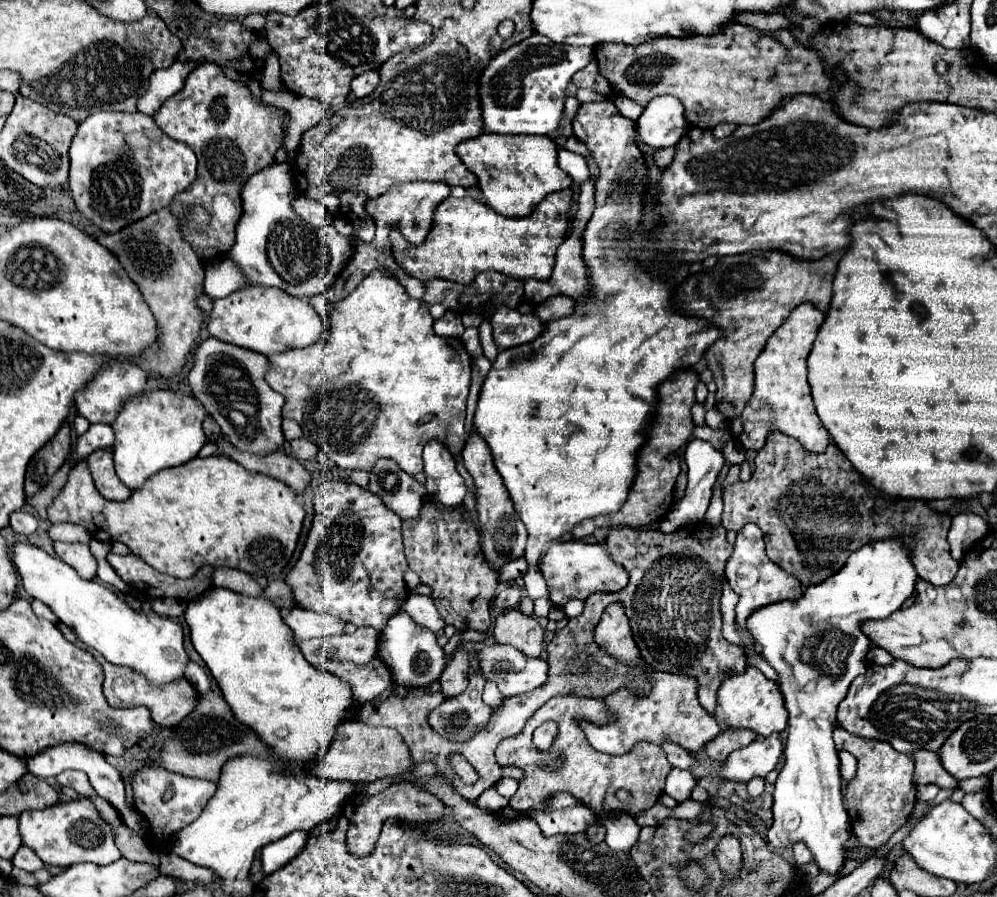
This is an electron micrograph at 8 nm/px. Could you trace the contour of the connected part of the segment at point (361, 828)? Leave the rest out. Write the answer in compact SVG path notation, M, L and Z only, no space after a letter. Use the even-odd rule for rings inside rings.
M409 781L391 783L385 791L375 793L375 795L353 795L345 803L345 809L343 809L343 815L349 819L349 829L347 829L349 853L359 855L359 857L371 855L373 843L379 839L381 825L389 817L397 817L399 821L407 821L407 823L419 823L419 821L441 819L443 811L445 811L445 807L441 807L441 801L433 799L433 795L429 795L425 791L417 791L417 787L413 787L413 783L409 783Z

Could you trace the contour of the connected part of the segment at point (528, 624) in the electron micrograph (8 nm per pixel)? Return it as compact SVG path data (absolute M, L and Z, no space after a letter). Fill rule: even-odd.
M507 609L497 617L493 637L497 643L517 647L527 657L539 657L543 651L541 625L517 609Z

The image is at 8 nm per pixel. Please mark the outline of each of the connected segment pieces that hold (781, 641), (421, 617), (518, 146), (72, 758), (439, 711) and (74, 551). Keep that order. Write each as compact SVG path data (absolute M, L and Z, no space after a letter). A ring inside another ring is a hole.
M887 537L873 541L849 555L845 567L825 579L819 585L805 589L803 597L797 601L781 601L755 611L747 619L751 635L763 645L765 661L779 673L779 687L785 697L785 707L789 711L787 727L787 747L785 747L785 765L775 783L775 805L773 805L773 825L767 831L767 841L775 849L803 841L811 853L813 861L825 873L837 873L845 863L845 843L851 835L849 815L843 807L843 783L839 775L839 755L831 739L833 729L837 727L837 707L845 699L851 681L861 675L867 667L869 639L861 633L861 623L867 619L885 619L897 611L913 593L919 575L911 563L911 555L901 537Z
M409 595L405 599L405 603L401 605L401 609L407 611L413 617L415 623L427 627L433 633L437 633L437 631L441 631L445 627L445 621L439 615L433 599L427 597L427 595Z
M481 133L457 145L465 167L479 177L487 205L503 217L527 217L545 195L573 185L573 179L557 165L557 145L545 135L495 135Z
M61 743L61 747L49 747L49 749L41 751L41 755L35 755L33 759L27 759L27 767L29 767L29 771L31 771L33 775L43 777L43 779L45 779L45 777L55 777L55 775L59 775L59 773L65 771L65 769L85 771L85 773L89 775L89 781L91 781L93 789L121 813L123 823L125 823L129 829L133 829L135 833L139 833L141 837L145 837L145 829L147 829L147 827L145 827L145 821L141 819L141 815L137 815L135 809L131 809L131 807L127 805L127 801L125 801L125 785L123 785L123 779L121 779L119 771L117 771L115 767L111 767L111 765L105 761L105 757L101 757L97 751L93 751L93 749L89 749L89 747L81 747L81 745L65 745L65 743Z
M479 673L469 675L469 685L463 693L451 699L445 699L439 707L435 707L429 713L429 725L433 727L433 731L451 741L469 741L475 733L479 733L489 723L489 717L491 717L491 709L481 699L483 685L485 685L485 679L481 679Z
M57 543L55 545L55 555L71 565L83 579L93 579L95 571L97 571L97 561L89 551L89 545L81 545L81 543L71 543L71 545L63 545Z

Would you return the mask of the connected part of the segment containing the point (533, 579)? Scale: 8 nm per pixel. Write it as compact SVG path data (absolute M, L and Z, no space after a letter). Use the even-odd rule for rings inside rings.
M529 567L527 575L525 575L525 589L527 589L527 595L535 601L539 597L547 597L549 591L547 591L547 583L543 579L543 575L539 573L537 567Z

